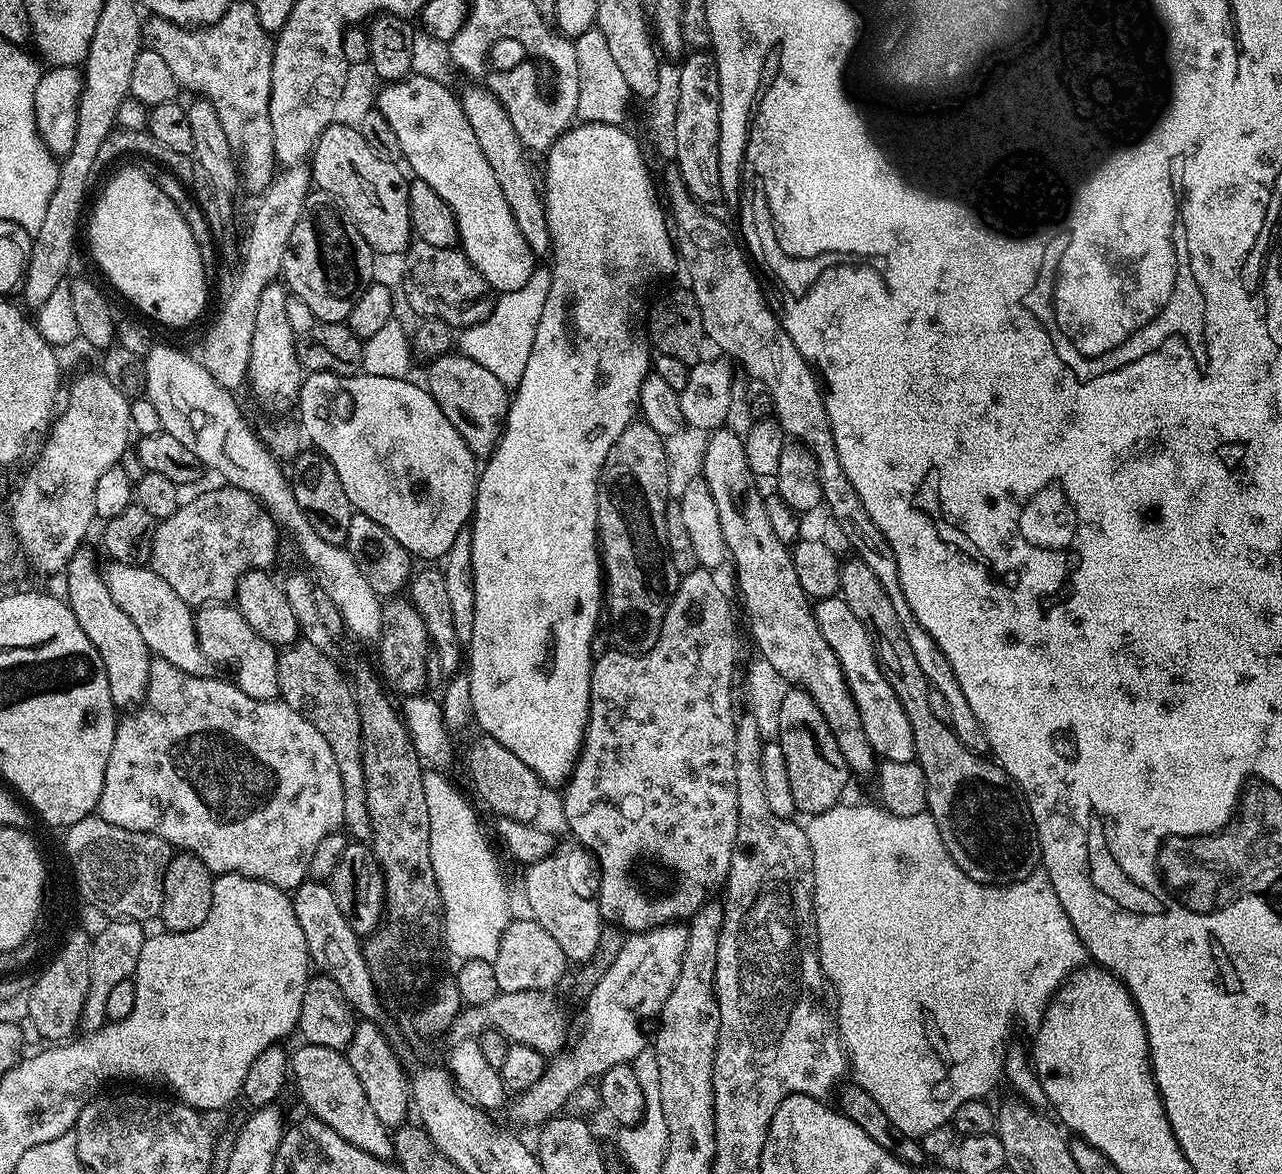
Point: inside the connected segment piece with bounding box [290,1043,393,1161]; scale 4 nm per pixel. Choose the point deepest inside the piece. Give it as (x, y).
(330, 1089)

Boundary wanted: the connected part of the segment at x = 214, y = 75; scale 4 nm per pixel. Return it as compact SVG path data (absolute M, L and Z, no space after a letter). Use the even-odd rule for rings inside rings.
M149 15L142 24L142 40L170 66L177 85L181 89L189 88L197 97L208 100L226 132L226 142L232 147L238 161L238 176L253 194L265 192L272 184L272 177L278 171L274 150L274 135L270 126L270 86L272 85L272 50L273 37L262 26L257 24L236 24L238 28L222 28L222 48L216 48L216 24L207 26L185 26L164 20L161 16Z

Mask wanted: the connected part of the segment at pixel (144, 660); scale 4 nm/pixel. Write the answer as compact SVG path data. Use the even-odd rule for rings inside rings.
M84 551L73 552L68 560L66 599L72 607L74 618L78 618L78 626L86 630L86 638L94 642L94 650L98 650L98 658L102 658L102 666L106 666L106 678L110 682L110 698L113 704L117 709L128 710L144 699L153 657L146 642L142 642L142 634L138 634L138 626L134 626L129 616L118 610L118 602L110 598L110 590L106 590L106 582L98 564L96 568L95 558Z

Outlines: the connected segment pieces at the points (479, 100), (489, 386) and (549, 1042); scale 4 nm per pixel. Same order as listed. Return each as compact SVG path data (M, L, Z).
M468 86L460 96L460 105L466 114L466 122L470 122L470 130L474 130L474 138L478 138L478 146L482 146L482 154L486 154L486 162L490 162L490 170L494 170L494 178L498 178L498 190L502 190L502 198L506 198L506 206L510 206L510 214L514 214L514 222L518 222L518 230L522 230L522 238L526 238L526 246L530 246L533 256L547 257L552 247L550 230L546 222L544 197L538 176L532 173L528 165L524 143L518 138L518 130L510 122L510 116L498 102L493 92L484 86Z
M459 354L438 356L427 367L426 391L442 410L446 423L466 442L471 455L477 458L491 456L508 420L509 388L498 382L486 366L478 366L478 362Z
M538 990L500 992L482 1006L466 1006L453 1025L459 1039L478 1038L482 1033L500 1032L509 1043L528 1045L545 1056L559 1055L568 1042L568 1018L551 993Z

